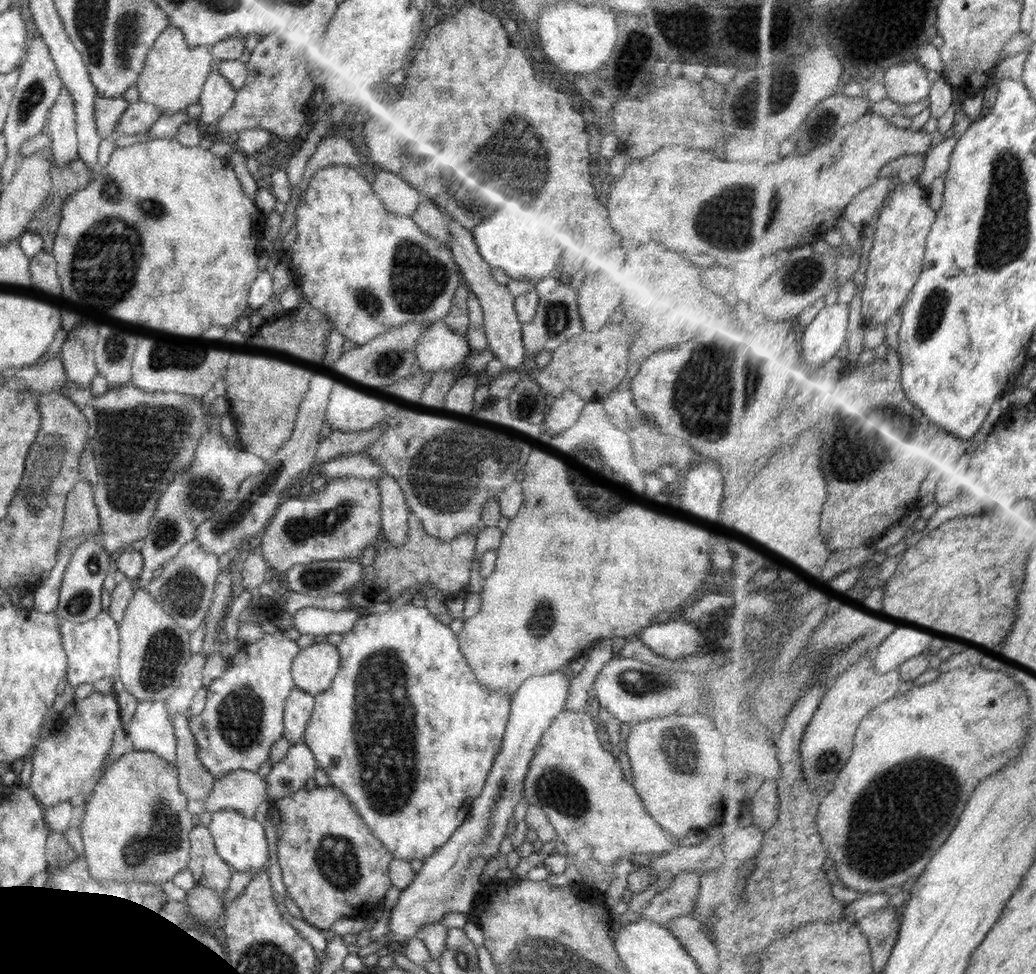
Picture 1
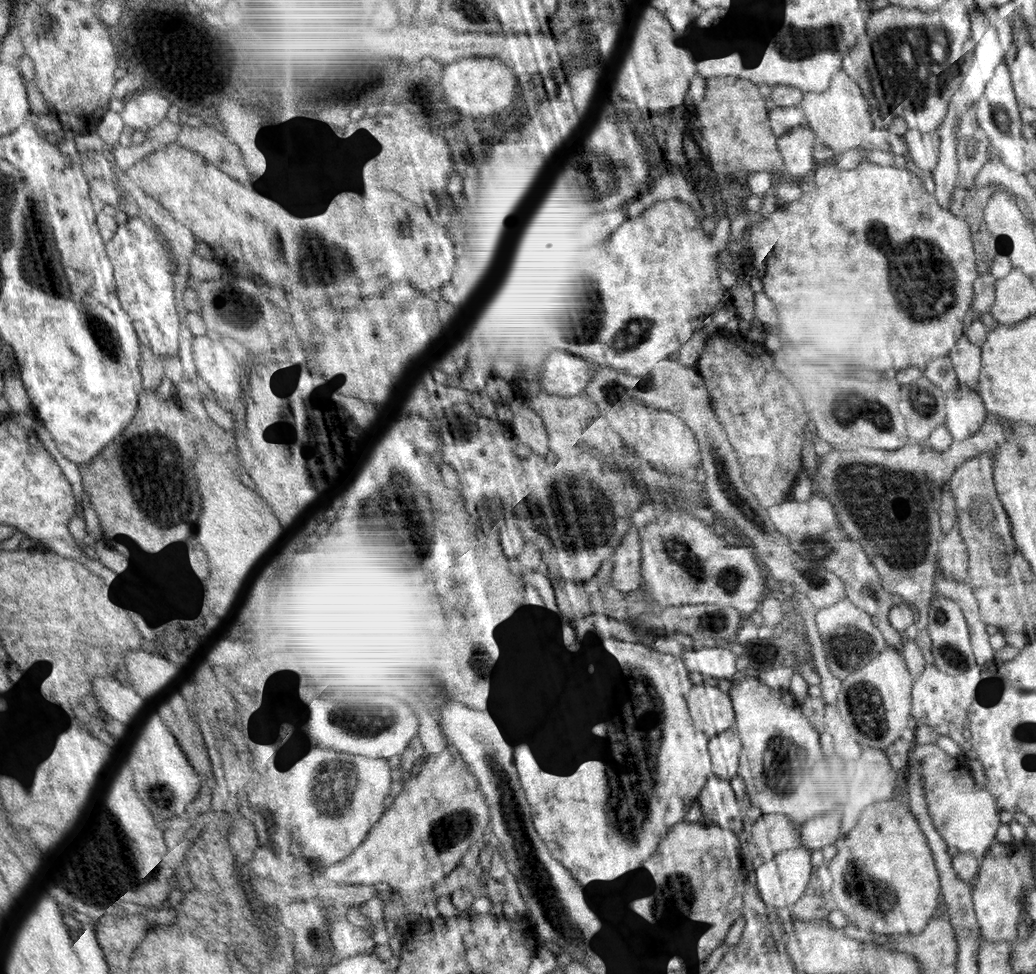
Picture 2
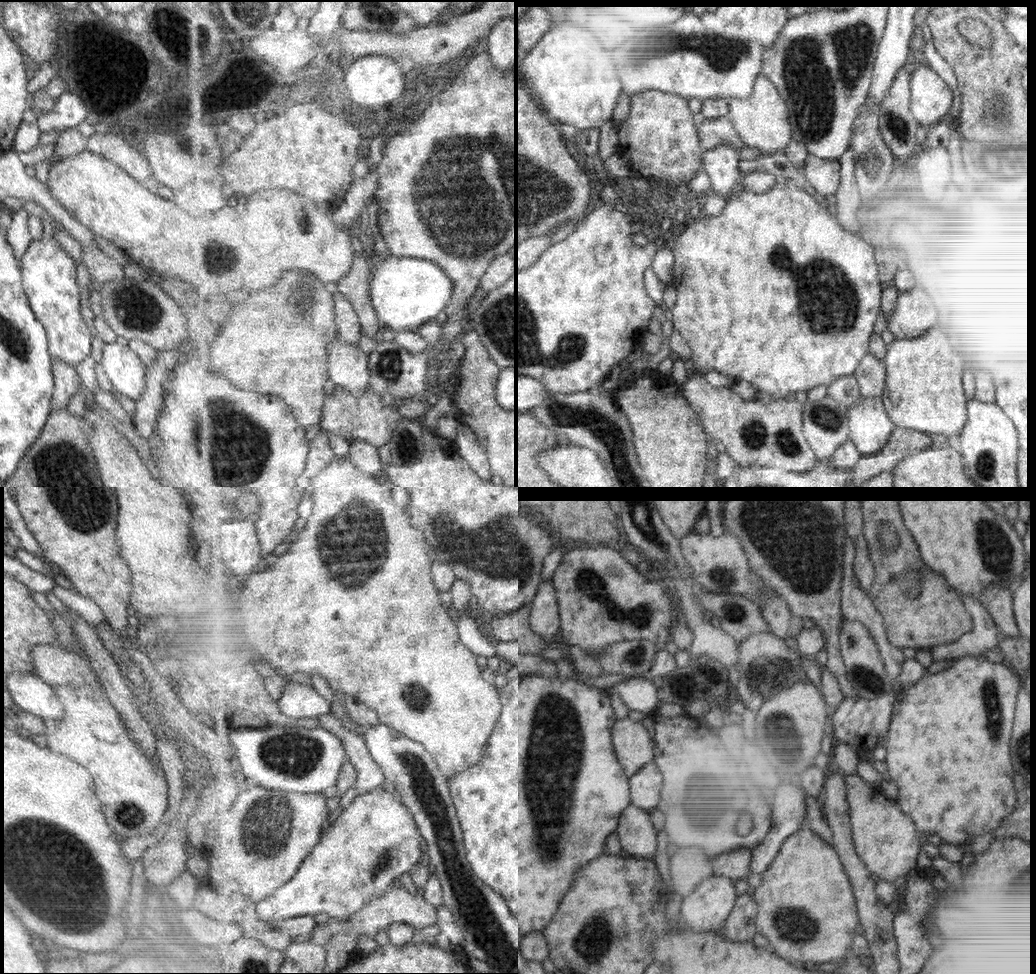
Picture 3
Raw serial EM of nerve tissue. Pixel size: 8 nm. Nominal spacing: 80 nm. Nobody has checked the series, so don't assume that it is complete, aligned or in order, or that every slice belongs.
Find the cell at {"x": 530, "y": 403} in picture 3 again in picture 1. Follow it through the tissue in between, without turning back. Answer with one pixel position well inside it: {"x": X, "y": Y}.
{"x": 436, "y": 350}

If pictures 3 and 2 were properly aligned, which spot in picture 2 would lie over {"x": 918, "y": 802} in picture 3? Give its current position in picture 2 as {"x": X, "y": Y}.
{"x": 1000, "y": 779}

